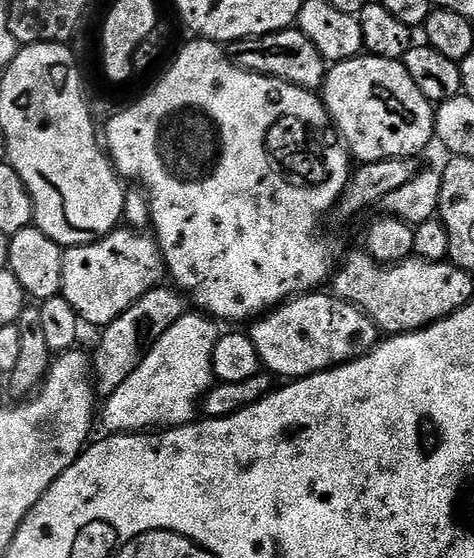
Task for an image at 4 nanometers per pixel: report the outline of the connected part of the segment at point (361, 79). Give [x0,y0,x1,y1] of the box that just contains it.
[323,54,435,162]

